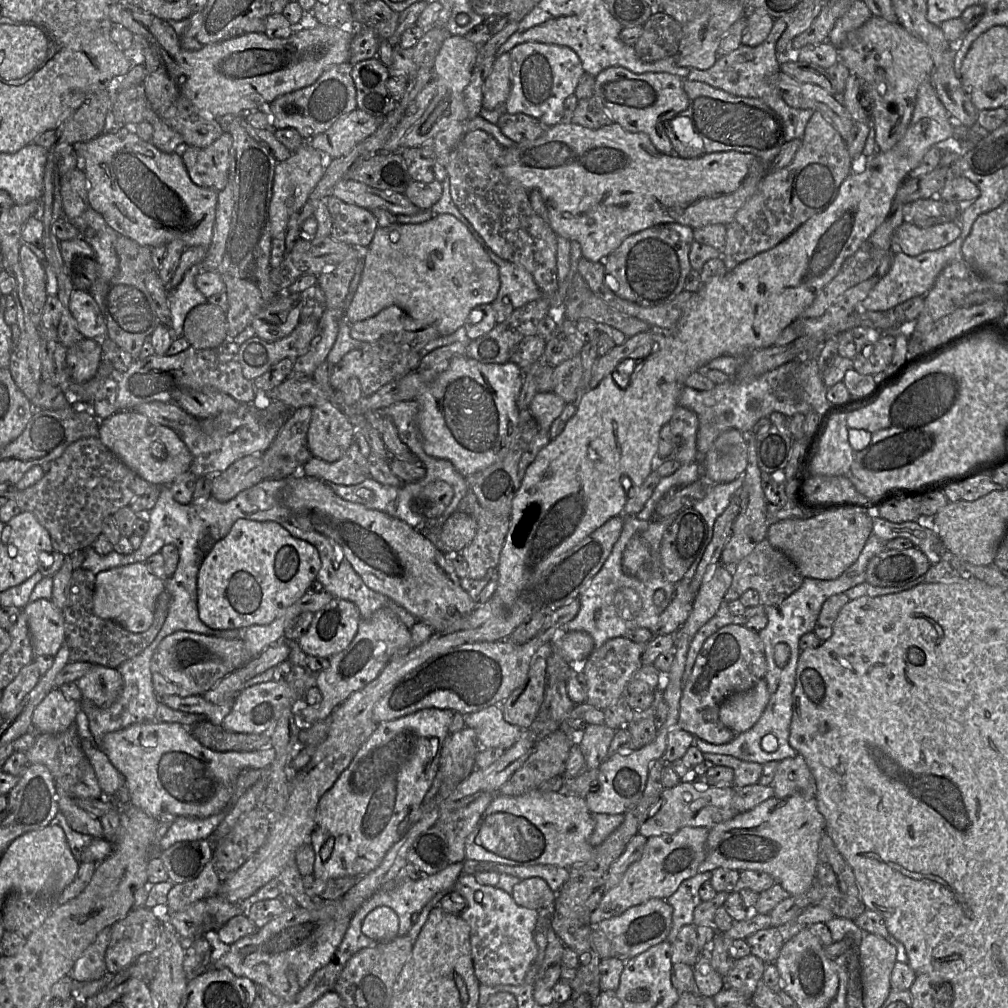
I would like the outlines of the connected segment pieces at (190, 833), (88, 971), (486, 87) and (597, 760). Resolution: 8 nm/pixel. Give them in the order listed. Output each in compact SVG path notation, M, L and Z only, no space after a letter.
M226 811L206 818L177 817L159 840L159 849L165 850L181 841L208 839L223 820Z
M105 927L75 962L71 977L79 982L102 978L106 973L105 953L110 942L111 927Z
M509 53L496 57L493 68L483 85L483 109L492 111L504 105L512 87L511 59Z
M590 725L579 733L578 746L588 770L598 769L608 757L609 747L616 730L602 725Z

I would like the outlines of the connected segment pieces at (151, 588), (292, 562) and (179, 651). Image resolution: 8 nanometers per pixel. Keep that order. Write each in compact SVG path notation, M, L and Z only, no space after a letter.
M145 562L105 570L96 574L93 611L101 619L115 621L130 632L142 633L152 625L156 601L165 589L165 580L154 575Z
M238 519L226 536L213 543L197 575L197 608L200 620L215 631L246 629L273 622L309 589L321 568L318 550L274 521Z
M177 631L166 636L151 661L152 681L159 698L168 695L203 695L223 678L250 660L243 639L226 639L214 634Z

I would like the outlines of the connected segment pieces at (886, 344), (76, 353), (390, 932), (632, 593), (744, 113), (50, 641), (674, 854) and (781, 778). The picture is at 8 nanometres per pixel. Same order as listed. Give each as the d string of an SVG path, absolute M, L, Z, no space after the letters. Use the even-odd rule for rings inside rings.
M883 333L877 342L865 346L853 359L853 369L859 374L876 375L891 362L895 347L895 336Z
M92 339L81 340L66 353L66 362L76 383L83 383L93 378L101 360L102 347Z
M387 906L372 910L363 920L362 933L380 942L389 941L398 936L399 918L395 911Z
M674 513L665 518L653 518L650 521L638 519L636 516L624 516L619 539L601 570L580 594L578 598L580 603L579 612L564 625L563 631L587 632L593 638L595 649L602 647L610 639L624 636L628 632L639 628L649 629L654 636L657 635L660 615L665 611L676 593L676 584L667 581L663 576L660 556L662 537L676 515L677 513ZM635 534L640 534L649 544L651 575L647 580L640 580L627 574L622 566L623 552L627 543ZM658 589L663 589L666 595L661 605L656 605L653 600Z
M682 81L688 97L687 108L673 120L665 123L665 129L683 145L673 149L682 158L698 157L721 151L739 151L755 155L770 165L785 144L785 125L782 118L762 100L733 96L719 88L698 81Z
M47 599L29 601L23 610L27 616L34 657L54 657L66 641L63 611Z
M683 827L675 834L647 838L641 857L627 868L620 882L615 887L604 893L599 905L590 915L591 924L595 927L602 920L619 916L630 907L640 905L651 898L664 900L669 898L676 892L684 880L698 873L698 867L705 860L709 830L709 828L705 827Z
M800 754L778 763L774 779L769 786L772 786L774 797L778 799L785 799L792 795L816 799L815 778Z

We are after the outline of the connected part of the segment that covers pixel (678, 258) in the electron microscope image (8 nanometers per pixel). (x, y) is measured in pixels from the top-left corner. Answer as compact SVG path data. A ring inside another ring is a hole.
M677 223L660 224L626 238L605 260L608 287L621 299L644 307L671 302L685 287L692 267L689 253L694 229Z

